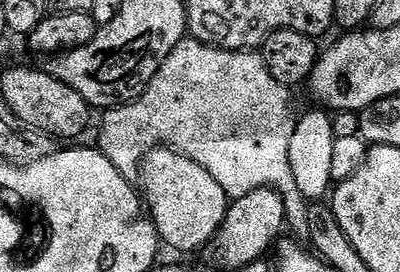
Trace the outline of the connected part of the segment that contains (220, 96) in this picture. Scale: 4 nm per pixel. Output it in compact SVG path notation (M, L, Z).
M188 36L183 42L177 44L170 56L158 68L158 72L152 81L144 87L142 93L119 105L105 109L104 123L100 126L100 142L98 149L106 156L106 160L110 160L110 164L114 164L114 168L118 168L118 172L122 172L122 176L126 176L132 180L141 173L144 165L144 159L156 147L165 145L173 150L180 151L190 160L194 160L194 164L202 164L202 168L206 168L206 172L210 172L210 176L214 176L214 180L218 180L218 184L222 184L222 188L228 194L229 199L235 200L246 196L255 190L277 190L284 198L286 204L286 214L288 216L287 225L292 226L300 232L307 231L308 228L308 208L309 201L302 196L302 192L298 192L298 184L294 184L294 172L290 168L290 136L294 136L294 128L296 127L296 118L292 114L292 98L289 87L283 86L278 80L274 80L274 76L270 76L270 68L266 68L263 57L259 53L248 54L247 49L242 50L225 50L219 44L209 44L200 42L199 39Z

